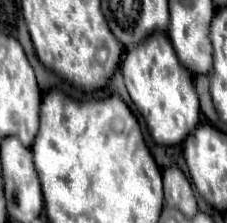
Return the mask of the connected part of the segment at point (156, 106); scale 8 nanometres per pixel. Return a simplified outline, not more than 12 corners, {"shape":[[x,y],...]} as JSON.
{"shape":[[166,33],[122,61],[152,139],[178,145],[200,123],[192,73]]}

